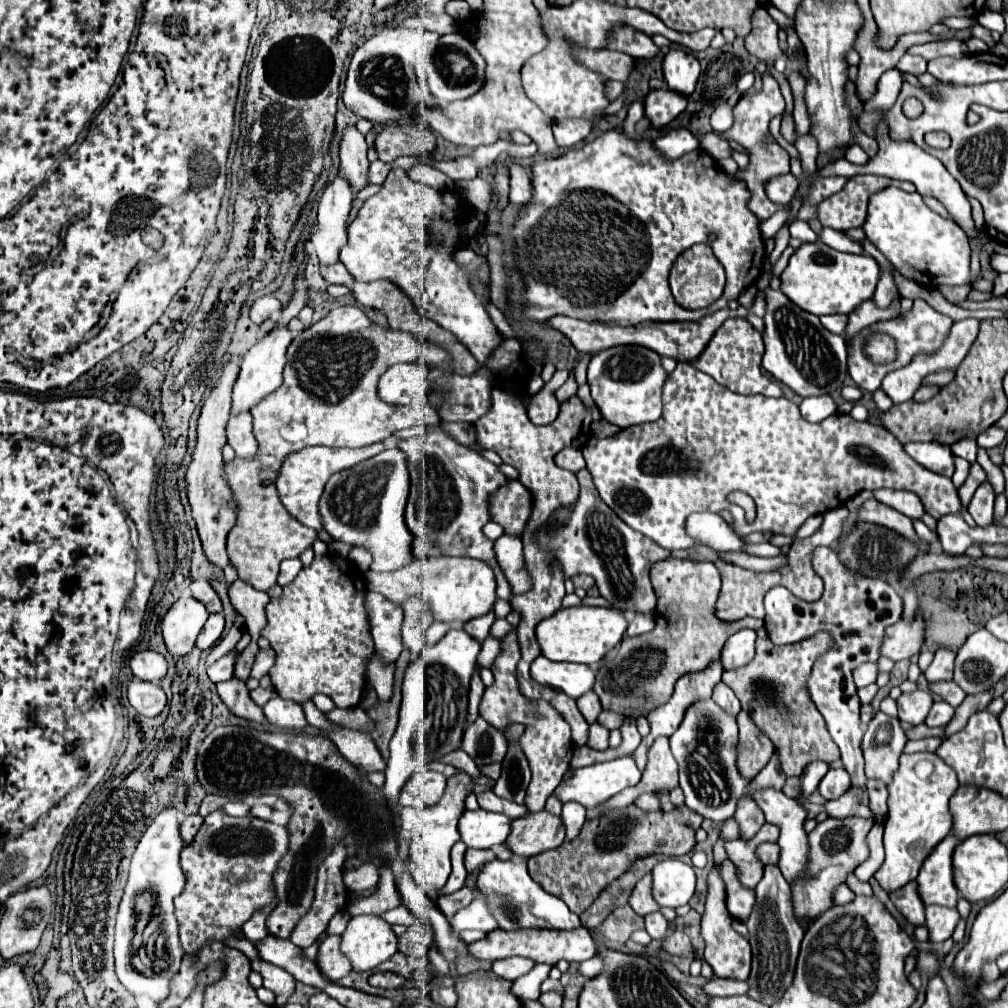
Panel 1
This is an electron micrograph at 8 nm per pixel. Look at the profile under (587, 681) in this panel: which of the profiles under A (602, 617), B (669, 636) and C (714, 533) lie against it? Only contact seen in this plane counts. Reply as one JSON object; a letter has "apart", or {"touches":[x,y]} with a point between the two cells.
{"A":{"touches":[566,661]},"B":{"touches":[594,679]},"C":"apart"}

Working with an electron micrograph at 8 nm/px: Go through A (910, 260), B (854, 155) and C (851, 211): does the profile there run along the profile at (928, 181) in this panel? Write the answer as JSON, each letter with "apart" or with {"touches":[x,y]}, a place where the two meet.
{"A":{"touches":[969,245]},"B":{"touches":[855,163]},"C":{"touches":[888,178]}}

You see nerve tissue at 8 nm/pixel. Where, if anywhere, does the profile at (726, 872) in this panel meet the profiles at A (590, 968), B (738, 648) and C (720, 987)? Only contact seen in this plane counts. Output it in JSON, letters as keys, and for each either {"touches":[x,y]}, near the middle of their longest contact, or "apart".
{"A":"apart","B":"apart","C":"apart"}

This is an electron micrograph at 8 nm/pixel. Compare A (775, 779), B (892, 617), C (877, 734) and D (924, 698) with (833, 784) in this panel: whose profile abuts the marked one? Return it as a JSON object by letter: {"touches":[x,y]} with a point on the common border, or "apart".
{"A":"apart","B":{"touches":[847,776]},"C":"apart","D":"apart"}

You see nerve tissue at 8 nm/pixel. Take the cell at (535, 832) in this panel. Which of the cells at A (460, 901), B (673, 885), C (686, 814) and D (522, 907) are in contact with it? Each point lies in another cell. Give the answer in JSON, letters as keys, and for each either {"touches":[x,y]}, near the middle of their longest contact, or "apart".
{"A":"apart","B":"apart","C":{"touches":[547,850]},"D":{"touches":[520,857]}}

